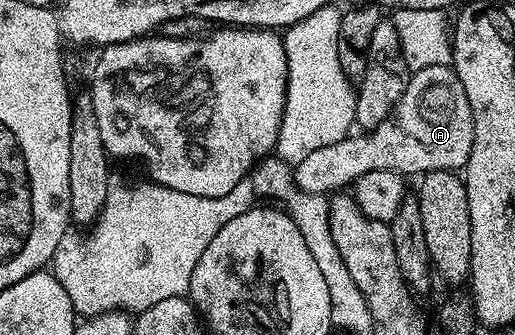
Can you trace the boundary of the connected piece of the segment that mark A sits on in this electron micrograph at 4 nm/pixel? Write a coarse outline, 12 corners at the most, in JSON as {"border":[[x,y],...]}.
{"border":[[435,65],[409,76],[392,116],[294,166],[332,195],[366,171],[463,170],[466,87]]}

